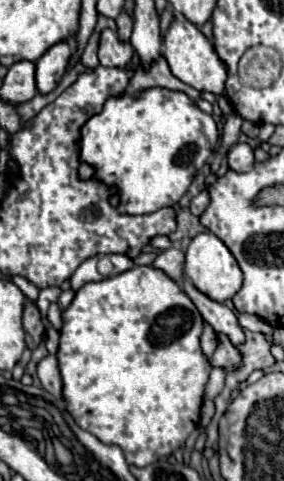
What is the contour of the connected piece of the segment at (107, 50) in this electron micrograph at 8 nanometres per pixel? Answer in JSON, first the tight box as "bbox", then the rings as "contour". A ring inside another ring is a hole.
{"bbox":[99,30,133,68],"contour":[[[103,30],[101,32],[101,46],[99,46],[99,62],[101,66],[115,66],[123,68],[133,58],[133,46],[129,42],[119,40],[119,34],[115,30]]]}

